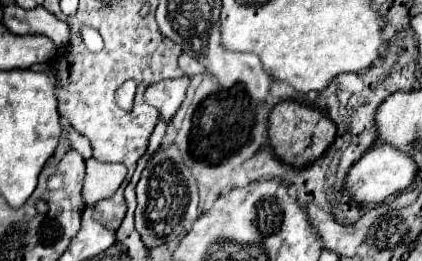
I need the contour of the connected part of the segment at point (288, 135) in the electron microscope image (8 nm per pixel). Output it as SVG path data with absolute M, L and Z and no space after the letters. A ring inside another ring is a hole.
M282 100L270 112L268 134L270 134L270 146L282 162L292 166L304 166L314 162L318 156L326 152L326 148L334 142L338 130L336 130L336 124L330 118L326 118L322 110L294 100Z

